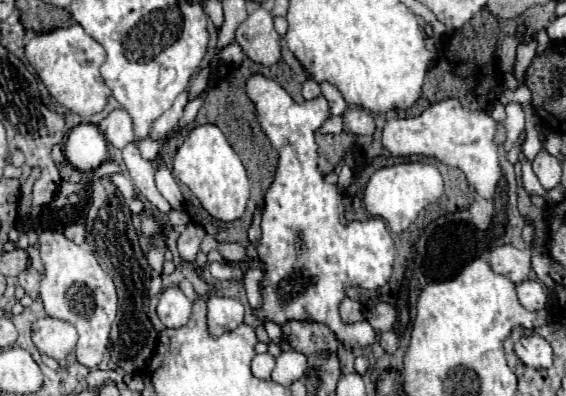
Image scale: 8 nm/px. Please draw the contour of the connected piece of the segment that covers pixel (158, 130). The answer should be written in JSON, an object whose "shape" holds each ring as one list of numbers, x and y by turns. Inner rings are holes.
{"shape":[[182,92,182,94,176,98,176,102,172,104,172,108,170,108,160,120,156,120,156,124,152,126,152,136,150,136,150,138,160,138,160,136,164,136,164,134,174,126,174,122,178,122,178,118,182,116,182,110,184,110,186,104,188,104,188,92]]}

